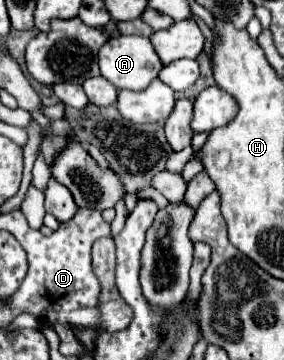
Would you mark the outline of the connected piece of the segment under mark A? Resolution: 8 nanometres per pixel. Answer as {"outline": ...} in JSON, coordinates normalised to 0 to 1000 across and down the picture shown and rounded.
{"outline":[[[415,100],[373,117],[352,139],[352,200],[408,244],[514,250],[514,239],[556,211],[563,194],[570,194],[570,172],[542,144],[528,111],[507,100]]]}

